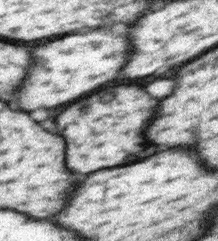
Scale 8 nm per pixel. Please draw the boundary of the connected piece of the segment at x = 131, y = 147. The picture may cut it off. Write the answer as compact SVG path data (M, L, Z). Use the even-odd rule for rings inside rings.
M116 86L116 88L102 90L86 100L80 100L78 112L76 112L76 104L72 104L56 120L58 132L64 134L68 142L70 170L92 174L104 168L124 166L140 158L146 158L154 150L148 150L142 128L150 122L156 106L158 106L158 100L148 96L138 86ZM76 138L78 138L78 144L76 144Z

